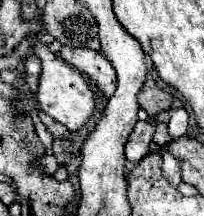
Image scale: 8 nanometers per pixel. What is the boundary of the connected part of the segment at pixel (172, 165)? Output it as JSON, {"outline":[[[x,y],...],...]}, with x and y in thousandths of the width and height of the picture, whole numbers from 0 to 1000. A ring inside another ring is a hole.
{"outline":[[[794,699],[794,727],[804,727],[804,764],[794,764],[794,801],[814,801],[833,819],[833,838],[853,856],[873,856],[892,838],[892,810],[882,810],[882,736],[863,736],[833,699]]]}

